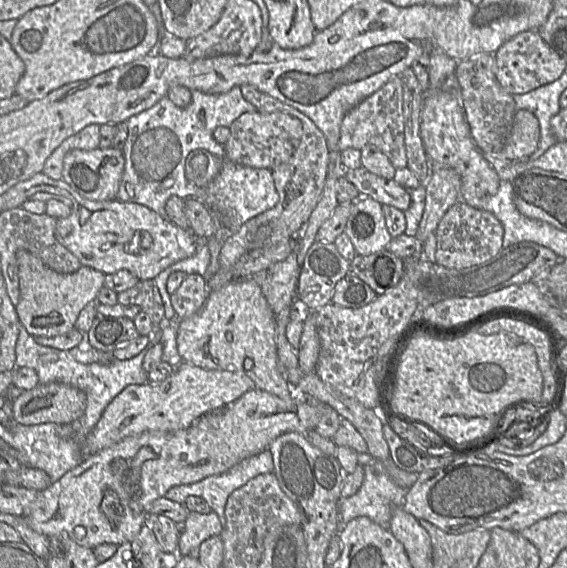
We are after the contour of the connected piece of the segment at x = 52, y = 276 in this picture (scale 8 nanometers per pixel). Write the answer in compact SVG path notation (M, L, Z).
M27 250L16 252L20 298L16 305L19 320L35 336L54 337L75 327L80 311L90 302L96 302L100 289L105 286L103 272L82 265L73 273L59 273L46 266Z

